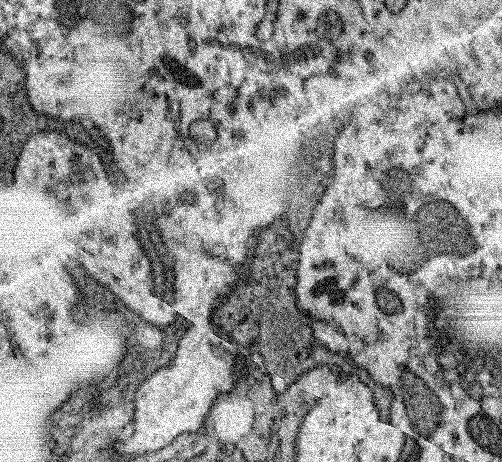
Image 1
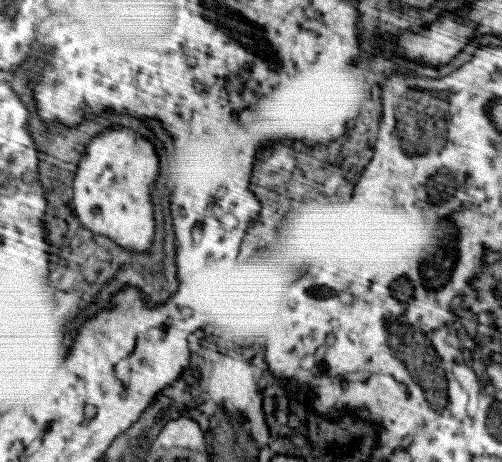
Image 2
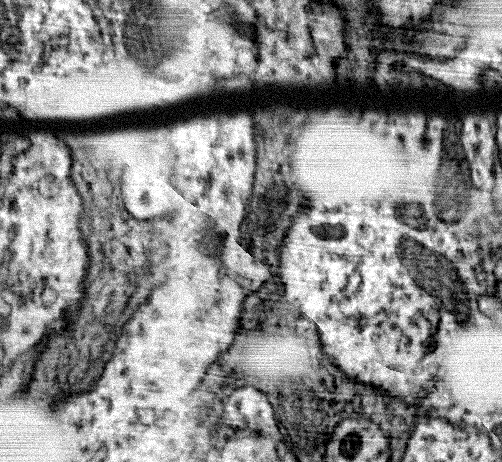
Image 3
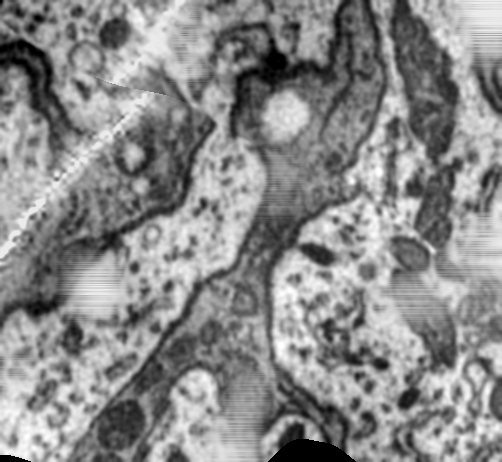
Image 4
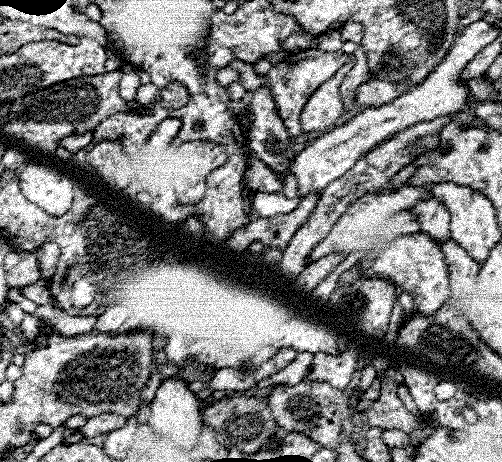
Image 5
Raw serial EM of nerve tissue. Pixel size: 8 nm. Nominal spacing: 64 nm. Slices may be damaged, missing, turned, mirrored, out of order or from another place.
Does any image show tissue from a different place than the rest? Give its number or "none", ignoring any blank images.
5

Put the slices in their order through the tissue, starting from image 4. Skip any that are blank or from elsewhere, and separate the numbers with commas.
4, 3, 2, 1

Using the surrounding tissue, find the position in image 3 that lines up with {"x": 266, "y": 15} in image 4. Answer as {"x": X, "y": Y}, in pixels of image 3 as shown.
{"x": 250, "y": 66}

